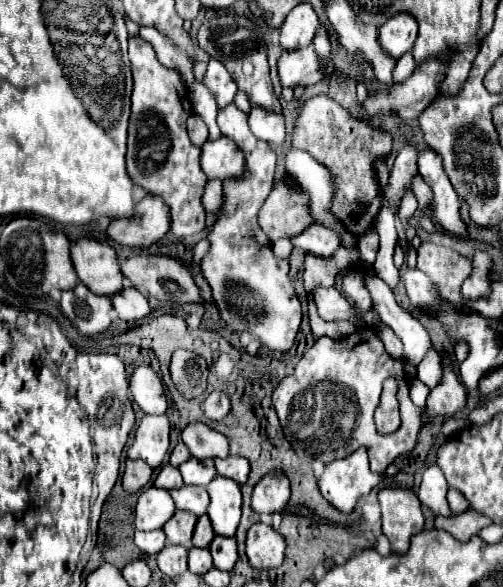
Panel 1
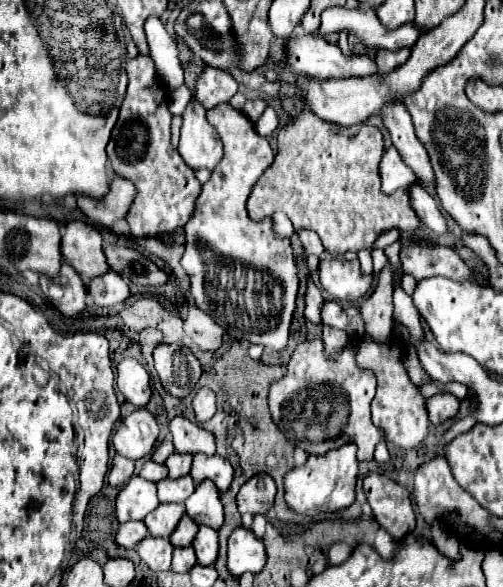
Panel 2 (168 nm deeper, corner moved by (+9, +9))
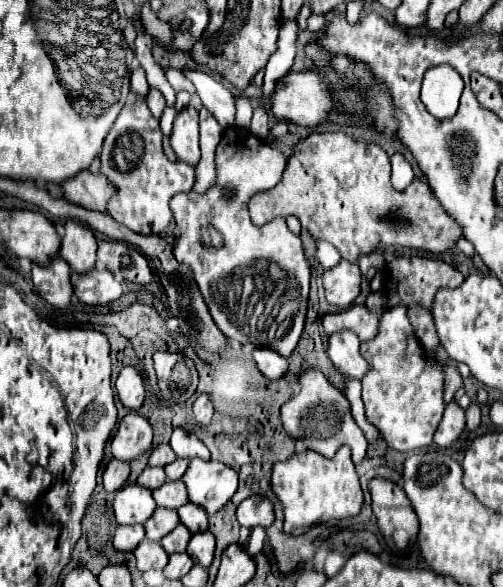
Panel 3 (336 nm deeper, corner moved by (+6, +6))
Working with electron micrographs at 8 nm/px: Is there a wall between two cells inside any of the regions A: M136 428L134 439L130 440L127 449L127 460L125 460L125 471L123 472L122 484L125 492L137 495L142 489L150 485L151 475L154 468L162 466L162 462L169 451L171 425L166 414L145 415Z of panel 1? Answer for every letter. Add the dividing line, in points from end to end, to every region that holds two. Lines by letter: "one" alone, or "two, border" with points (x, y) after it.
A: two, border (127, 458), (142, 460), (152, 469)

